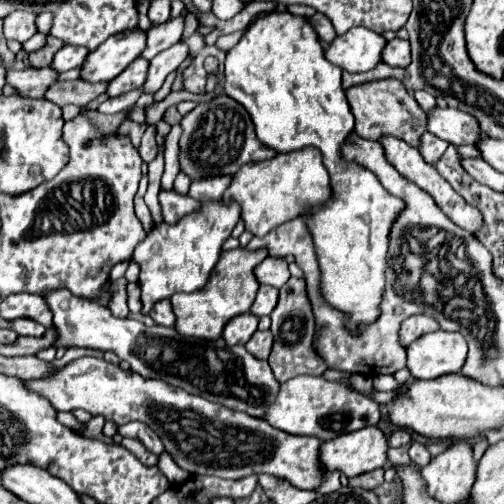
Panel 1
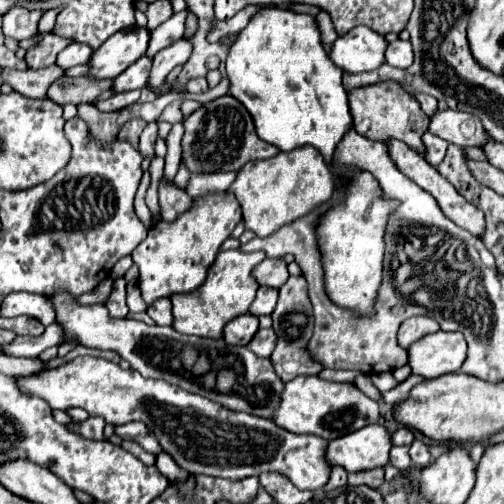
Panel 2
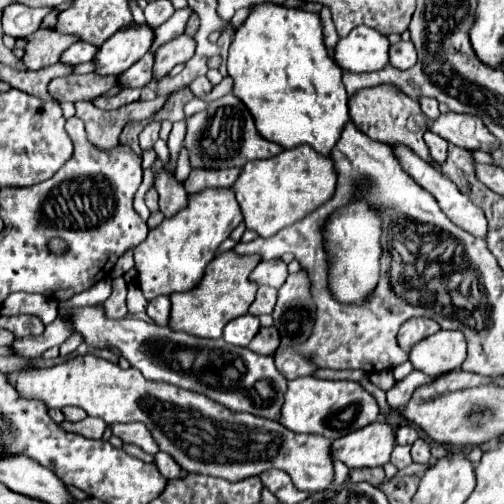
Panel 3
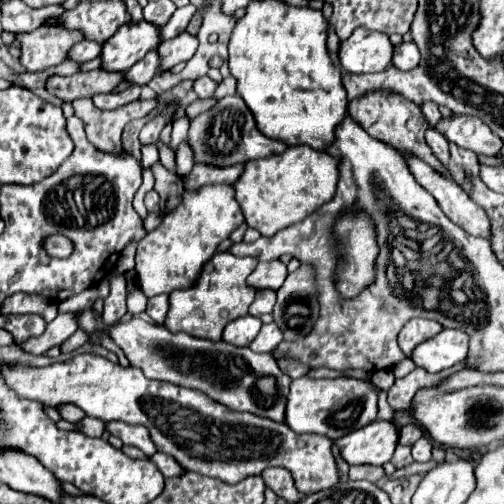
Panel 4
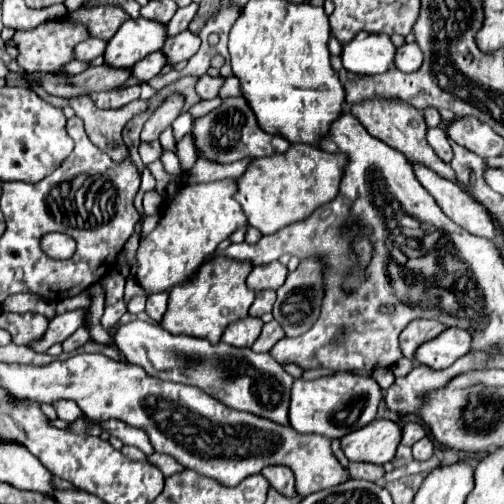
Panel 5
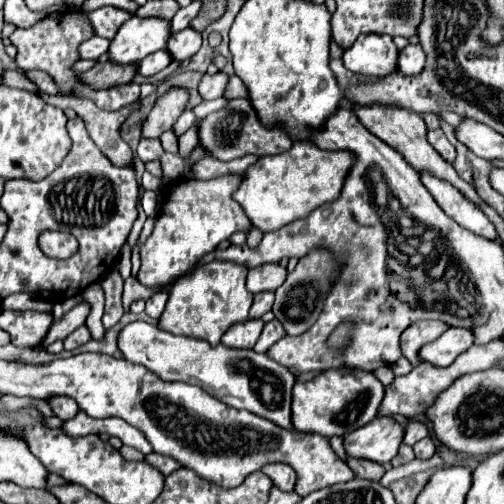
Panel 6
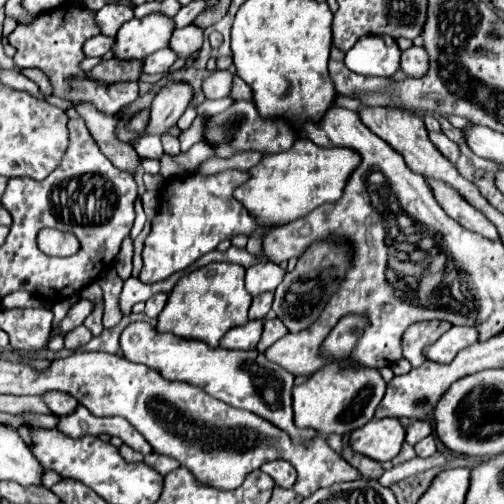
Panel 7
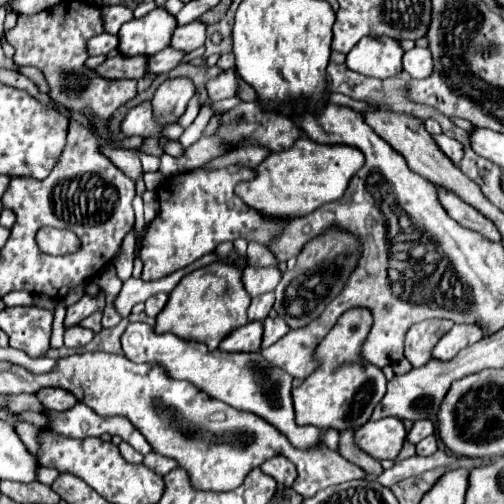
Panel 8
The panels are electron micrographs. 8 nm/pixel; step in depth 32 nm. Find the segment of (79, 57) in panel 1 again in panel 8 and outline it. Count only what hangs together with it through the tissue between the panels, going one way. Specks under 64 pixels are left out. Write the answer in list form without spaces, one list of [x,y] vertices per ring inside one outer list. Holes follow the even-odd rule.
[[[108,32],[98,34],[94,38],[88,40],[88,54],[96,56],[96,54],[110,54],[112,50],[116,50],[118,44],[118,36],[112,36]]]

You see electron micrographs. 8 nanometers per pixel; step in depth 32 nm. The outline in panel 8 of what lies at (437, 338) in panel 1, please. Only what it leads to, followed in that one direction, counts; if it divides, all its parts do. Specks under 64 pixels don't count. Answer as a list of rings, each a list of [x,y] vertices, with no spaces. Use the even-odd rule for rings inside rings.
[[[456,324],[448,334],[442,336],[442,340],[434,346],[432,358],[438,360],[450,360],[454,358],[462,348],[478,342],[484,336],[480,324]]]

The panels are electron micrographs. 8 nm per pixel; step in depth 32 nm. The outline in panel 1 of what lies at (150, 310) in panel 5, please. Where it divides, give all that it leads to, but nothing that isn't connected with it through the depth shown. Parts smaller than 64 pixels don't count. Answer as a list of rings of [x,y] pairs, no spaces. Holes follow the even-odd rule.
[[[160,300],[154,304],[152,312],[150,312],[150,318],[160,324],[160,326],[174,326],[174,312],[172,312],[172,304],[170,300]]]

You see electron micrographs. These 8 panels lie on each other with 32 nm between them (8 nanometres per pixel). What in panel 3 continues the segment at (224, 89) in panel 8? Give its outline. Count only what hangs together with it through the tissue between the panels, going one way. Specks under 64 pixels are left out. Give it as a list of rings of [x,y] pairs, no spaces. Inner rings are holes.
[[[200,76],[200,78],[196,78],[194,82],[190,82],[190,90],[194,90],[194,94],[196,96],[206,96],[206,94],[210,94],[212,92],[212,84],[210,84],[210,80],[206,78],[206,76]]]

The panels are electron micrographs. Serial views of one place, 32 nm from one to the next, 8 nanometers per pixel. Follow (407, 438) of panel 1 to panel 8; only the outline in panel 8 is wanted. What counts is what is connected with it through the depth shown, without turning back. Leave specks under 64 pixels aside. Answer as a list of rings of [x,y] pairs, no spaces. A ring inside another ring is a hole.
[[[418,420],[418,422],[414,422],[414,428],[410,430],[408,440],[410,440],[412,444],[418,444],[422,438],[426,438],[426,436],[430,436],[430,434],[434,434],[434,424],[432,424],[432,420]]]

